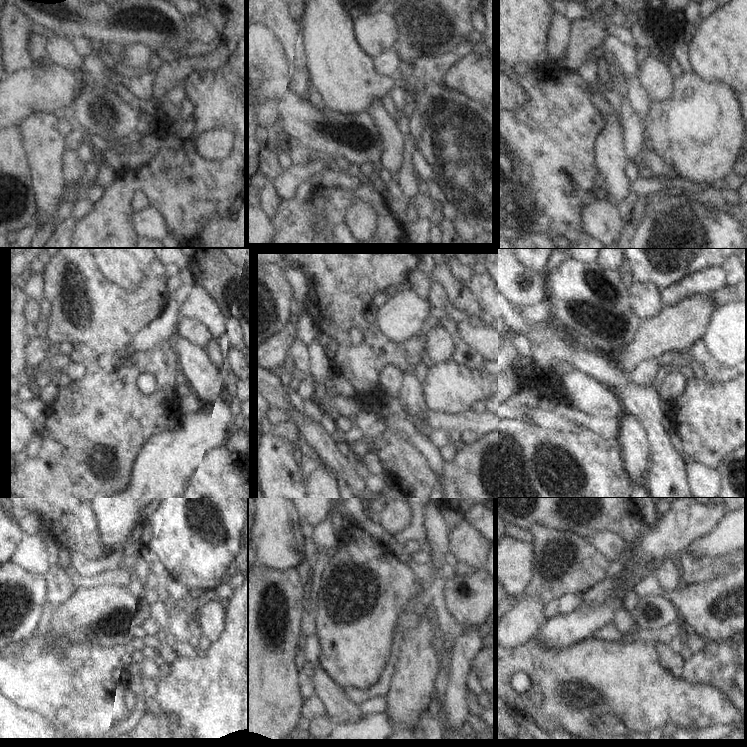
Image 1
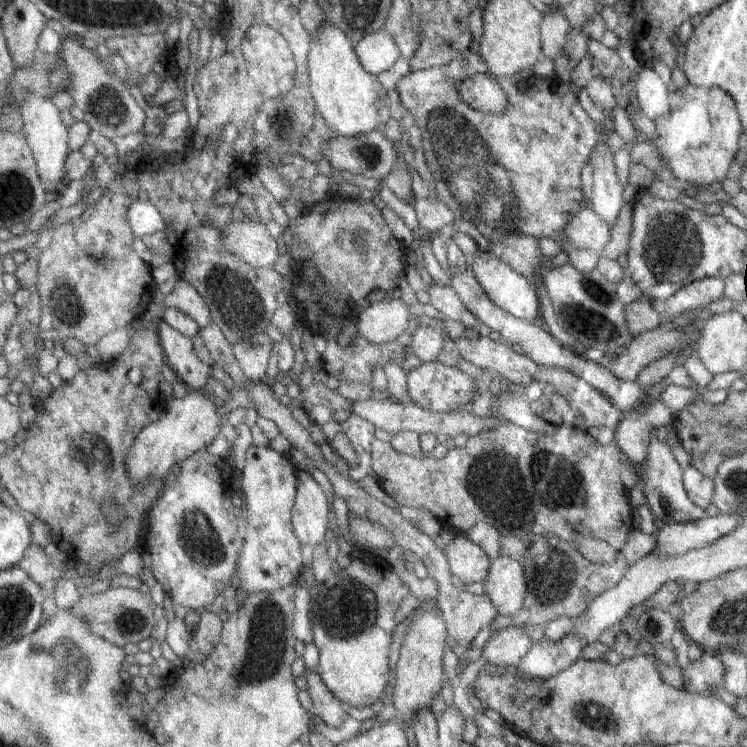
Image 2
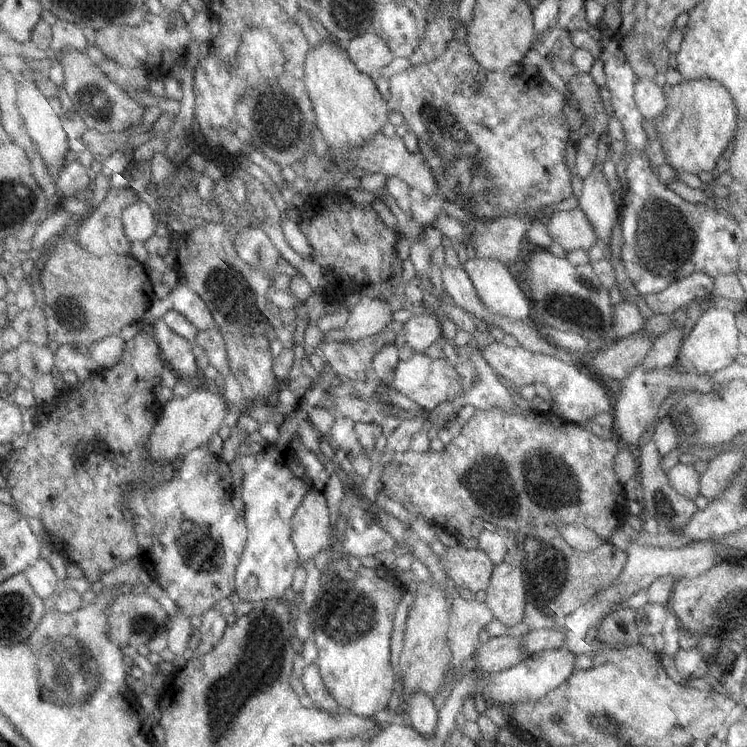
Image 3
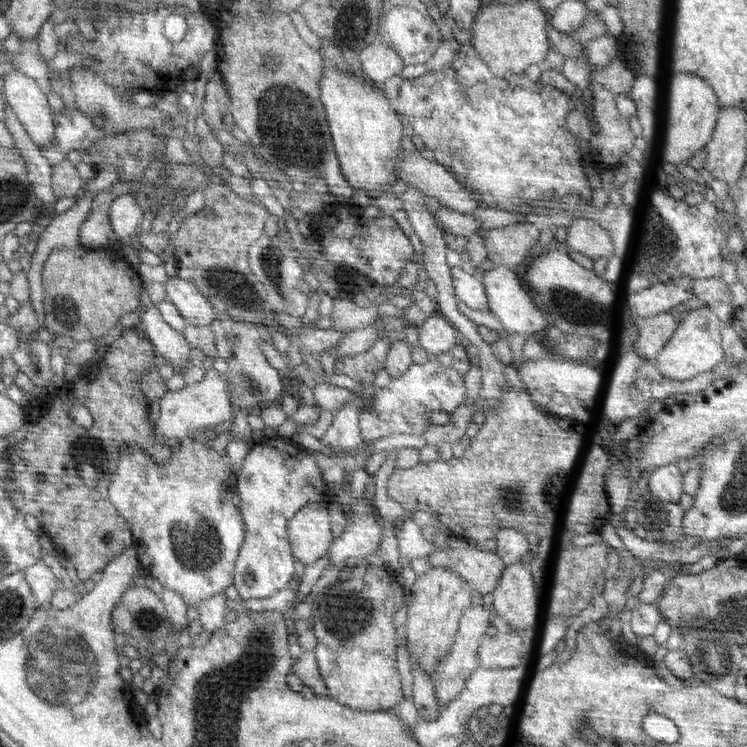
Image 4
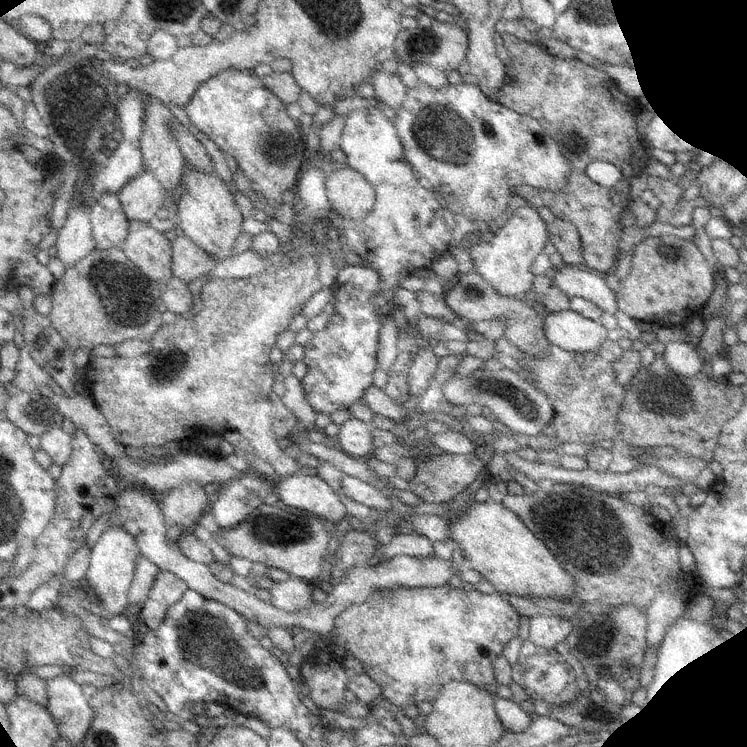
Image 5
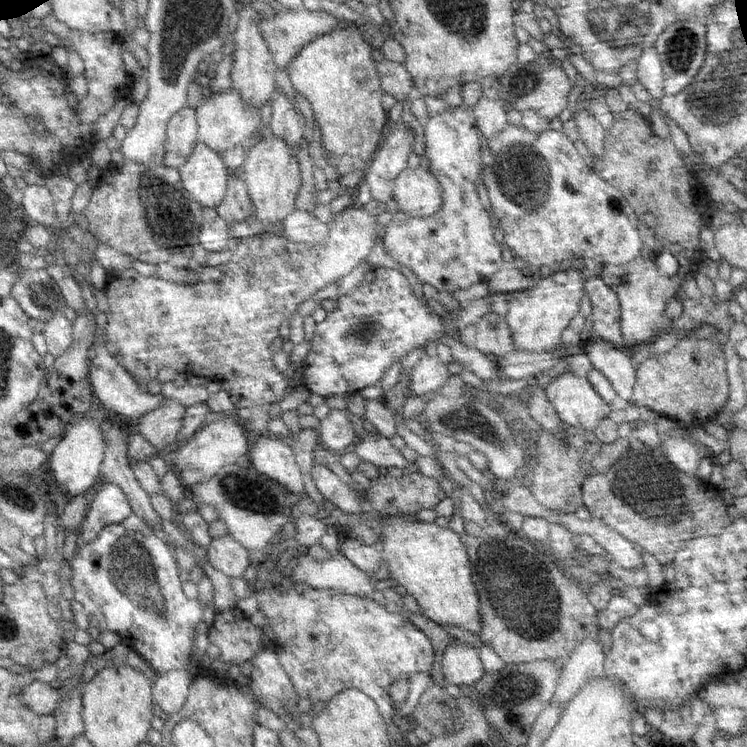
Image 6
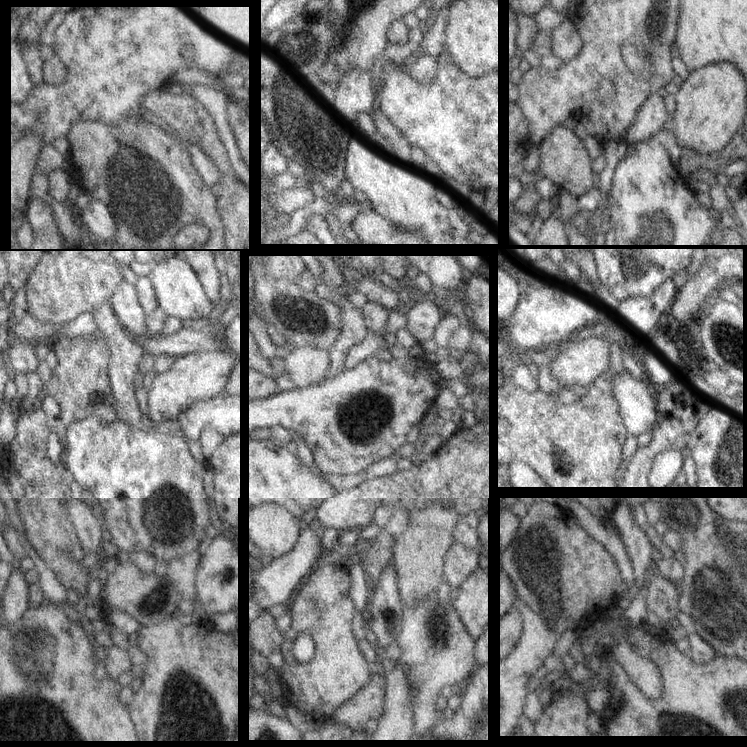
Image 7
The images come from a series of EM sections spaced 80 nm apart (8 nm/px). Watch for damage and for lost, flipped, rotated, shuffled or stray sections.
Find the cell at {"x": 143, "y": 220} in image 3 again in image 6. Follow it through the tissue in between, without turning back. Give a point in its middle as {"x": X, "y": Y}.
{"x": 680, "y": 454}

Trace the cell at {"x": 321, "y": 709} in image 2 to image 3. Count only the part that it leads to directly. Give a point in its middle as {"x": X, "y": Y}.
{"x": 322, "y": 699}

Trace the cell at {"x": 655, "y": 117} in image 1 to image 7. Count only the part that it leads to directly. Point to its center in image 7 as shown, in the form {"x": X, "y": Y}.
{"x": 710, "y": 105}

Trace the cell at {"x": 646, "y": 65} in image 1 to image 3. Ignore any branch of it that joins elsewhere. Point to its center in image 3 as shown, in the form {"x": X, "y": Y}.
{"x": 650, "y": 100}

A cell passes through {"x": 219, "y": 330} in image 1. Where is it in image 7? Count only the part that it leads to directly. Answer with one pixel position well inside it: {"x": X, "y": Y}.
{"x": 180, "y": 291}

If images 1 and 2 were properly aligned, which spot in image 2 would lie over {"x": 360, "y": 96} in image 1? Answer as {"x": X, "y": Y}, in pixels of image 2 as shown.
{"x": 364, "y": 110}

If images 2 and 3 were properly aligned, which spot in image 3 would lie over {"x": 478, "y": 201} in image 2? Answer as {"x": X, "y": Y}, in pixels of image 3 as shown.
{"x": 473, "y": 196}

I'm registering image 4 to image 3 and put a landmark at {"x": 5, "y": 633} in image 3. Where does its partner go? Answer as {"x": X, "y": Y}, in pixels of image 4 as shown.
{"x": 3, "y": 629}

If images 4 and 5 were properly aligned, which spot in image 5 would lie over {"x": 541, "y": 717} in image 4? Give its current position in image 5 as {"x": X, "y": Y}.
{"x": 26, "y": 186}

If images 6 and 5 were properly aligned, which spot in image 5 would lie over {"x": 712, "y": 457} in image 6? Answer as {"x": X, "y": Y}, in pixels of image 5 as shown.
{"x": 720, "y": 341}

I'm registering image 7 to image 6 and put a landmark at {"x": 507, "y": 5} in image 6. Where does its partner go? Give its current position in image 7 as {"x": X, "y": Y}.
{"x": 144, "y": 689}

